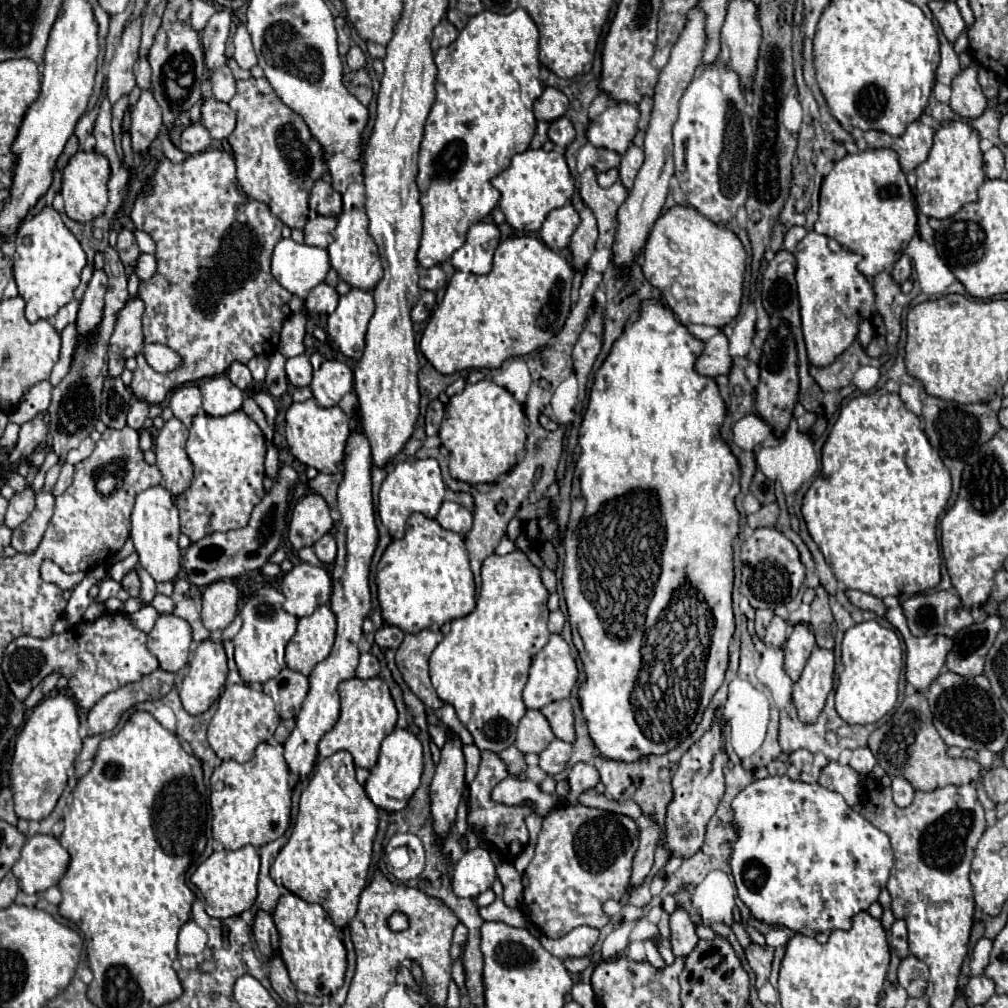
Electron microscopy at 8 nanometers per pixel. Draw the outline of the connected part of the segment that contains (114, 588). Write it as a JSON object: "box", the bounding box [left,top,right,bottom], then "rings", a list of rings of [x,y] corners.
{"box":[94,578,120,604],"rings":[[[104,578],[104,580],[100,582],[100,592],[98,592],[98,596],[94,598],[94,602],[104,604],[108,598],[114,598],[114,596],[118,594],[118,590],[120,590],[120,584],[118,584],[118,582],[114,582],[112,578]]]}

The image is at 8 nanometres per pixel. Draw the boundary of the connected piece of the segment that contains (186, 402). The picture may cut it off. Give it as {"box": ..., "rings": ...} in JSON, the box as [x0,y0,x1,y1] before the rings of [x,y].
{"box":[170,386,202,426],"rings":[[[180,386],[172,392],[170,408],[178,420],[182,420],[186,426],[192,424],[192,418],[200,412],[202,400],[198,386]]]}

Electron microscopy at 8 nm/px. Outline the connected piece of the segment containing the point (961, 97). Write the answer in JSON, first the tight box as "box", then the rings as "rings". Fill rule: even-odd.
{"box":[950,62,988,118],"rings":[[[972,62],[952,82],[950,108],[962,118],[978,118],[988,104],[976,76],[978,76],[978,64]]]}

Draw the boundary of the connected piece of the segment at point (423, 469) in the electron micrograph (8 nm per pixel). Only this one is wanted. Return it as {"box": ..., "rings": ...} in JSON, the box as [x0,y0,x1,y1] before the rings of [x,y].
{"box":[378,458,446,538],"rings":[[[436,458],[404,460],[404,462],[398,462],[396,466],[392,466],[386,480],[382,482],[378,514],[380,514],[382,524],[390,532],[390,536],[402,538],[408,516],[414,514],[414,512],[420,512],[428,518],[436,518],[440,504],[444,502],[444,496],[446,496],[446,488],[444,488],[440,466],[436,462]]]}

